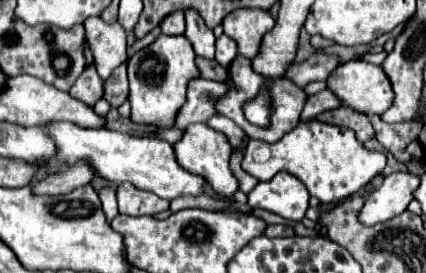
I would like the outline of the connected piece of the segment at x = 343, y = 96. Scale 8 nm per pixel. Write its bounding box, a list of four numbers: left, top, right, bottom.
[327,60,393,116]

